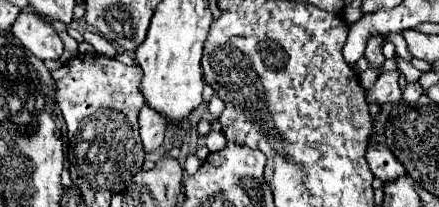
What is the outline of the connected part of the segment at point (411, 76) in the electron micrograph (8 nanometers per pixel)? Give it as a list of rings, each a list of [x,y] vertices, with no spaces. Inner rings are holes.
[[[395,54],[397,60],[397,68],[403,72],[407,82],[416,82],[421,76],[421,72],[413,67],[409,62],[403,60],[397,54]]]

